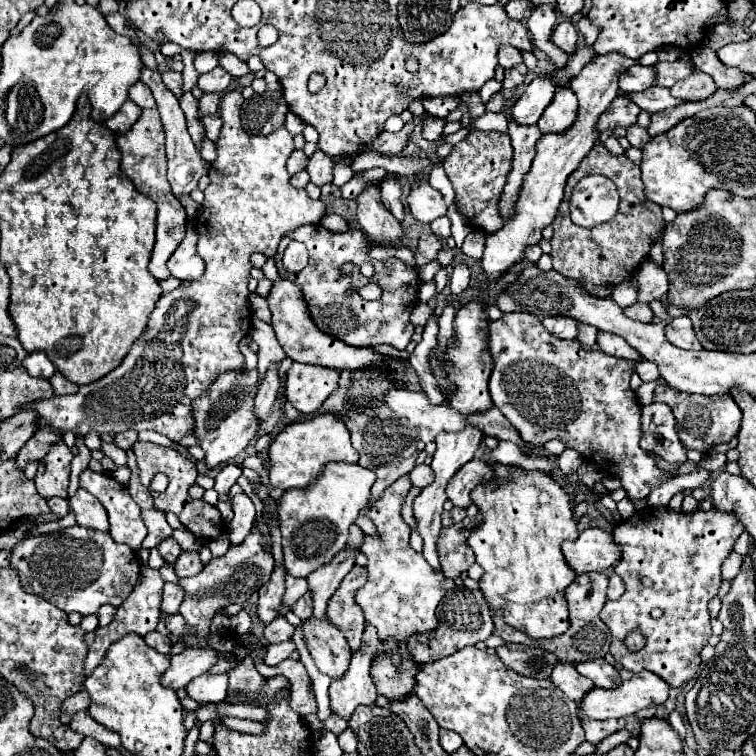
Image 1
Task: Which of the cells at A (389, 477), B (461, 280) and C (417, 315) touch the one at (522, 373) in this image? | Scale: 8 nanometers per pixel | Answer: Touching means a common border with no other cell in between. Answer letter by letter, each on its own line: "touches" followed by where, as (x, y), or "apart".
A: touches (515, 427)
B: apart
C: apart

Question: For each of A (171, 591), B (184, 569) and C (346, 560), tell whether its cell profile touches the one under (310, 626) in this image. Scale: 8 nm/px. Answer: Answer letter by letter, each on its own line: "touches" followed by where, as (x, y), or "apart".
A: apart
B: apart
C: touches (318, 618)

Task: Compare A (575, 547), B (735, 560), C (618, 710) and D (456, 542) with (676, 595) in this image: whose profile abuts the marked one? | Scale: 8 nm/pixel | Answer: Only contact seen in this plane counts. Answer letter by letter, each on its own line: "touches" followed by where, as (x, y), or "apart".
A: touches (617, 544)
B: touches (722, 564)
C: touches (656, 675)
D: apart

